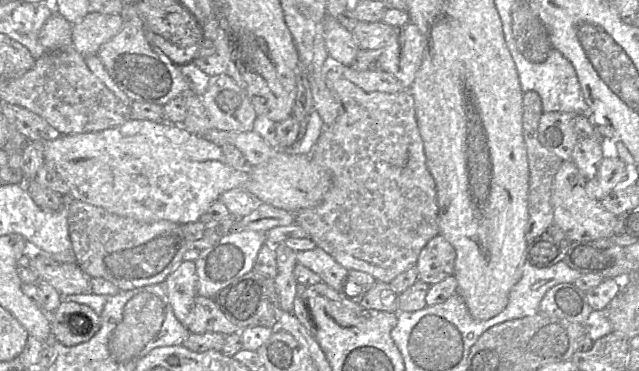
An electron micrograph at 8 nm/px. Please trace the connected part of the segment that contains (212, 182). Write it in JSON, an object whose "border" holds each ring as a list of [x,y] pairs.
{"border":[[[130,119],[122,125],[99,132],[54,135],[44,142],[44,163],[59,174],[69,187],[69,195],[73,199],[101,207],[110,213],[144,223],[166,220],[182,225],[197,222],[202,215],[207,213],[209,206],[216,200],[219,200],[222,193],[231,189],[244,188],[249,178],[249,170],[237,170],[228,165],[221,147],[208,141],[204,136],[191,134],[181,125],[143,119]]]}

